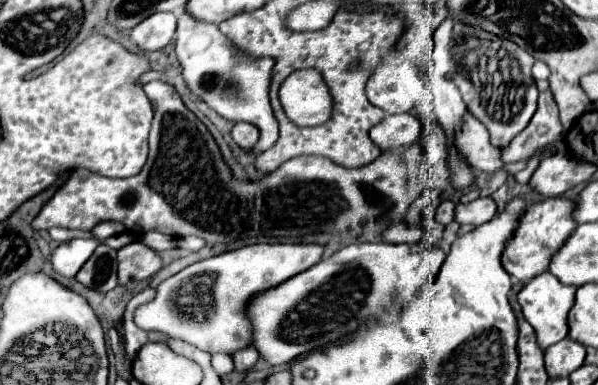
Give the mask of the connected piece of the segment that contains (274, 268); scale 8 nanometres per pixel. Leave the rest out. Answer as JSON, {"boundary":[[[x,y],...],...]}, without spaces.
{"boundary":[[[251,244],[211,256],[187,266],[157,286],[157,296],[135,310],[135,324],[159,330],[173,338],[189,340],[193,346],[215,354],[233,354],[251,344],[251,322],[245,314],[247,300],[287,278],[311,268],[323,256],[321,244]]]}

